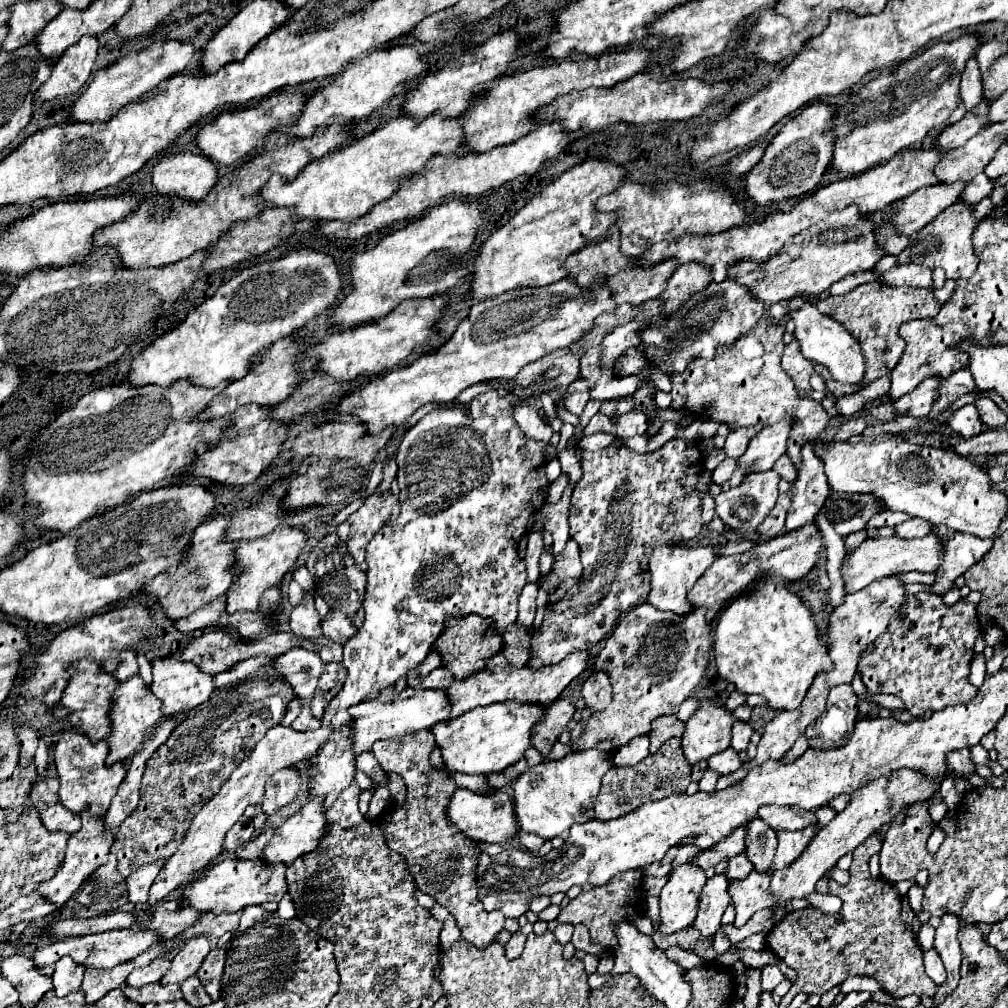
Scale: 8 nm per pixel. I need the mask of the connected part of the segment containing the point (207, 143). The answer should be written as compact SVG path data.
M280 93L280 95L270 95L270 97L262 99L254 107L246 107L240 111L222 111L216 119L212 119L208 125L204 125L194 135L194 141L206 157L216 159L222 165L230 165L236 159L250 153L254 149L254 145L266 137L266 133L274 131L280 125L286 125L286 123L290 125L292 121L296 121L296 117L300 115L302 103L304 103L304 95Z

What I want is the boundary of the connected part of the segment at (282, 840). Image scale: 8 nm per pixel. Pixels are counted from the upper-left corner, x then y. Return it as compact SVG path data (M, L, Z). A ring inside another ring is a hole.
M308 801L298 813L288 817L282 827L276 829L270 843L258 857L264 865L294 863L300 855L310 853L318 847L324 835L324 809L322 801Z

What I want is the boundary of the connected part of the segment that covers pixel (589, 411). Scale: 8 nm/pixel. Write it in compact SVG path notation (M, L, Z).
M589 400L586 404L584 411L582 415L579 417L580 424L576 429L574 433L574 437L576 437L576 443L580 441L580 433L584 430L584 428L587 426L590 419L598 413L601 406L601 401L598 400Z

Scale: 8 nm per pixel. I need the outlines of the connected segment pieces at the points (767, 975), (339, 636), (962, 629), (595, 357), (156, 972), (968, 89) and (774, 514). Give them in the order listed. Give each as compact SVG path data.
M768 965L762 969L762 991L772 993L776 989L776 985L780 981L784 981L786 977L782 975L782 971L778 969L778 965Z
M330 609L328 615L320 621L320 625L322 625L322 633L340 645L344 645L344 641L348 641L350 637L356 635L354 623L340 609Z
M922 591L908 597L908 605L904 605L896 617L888 625L884 637L876 641L872 653L858 665L868 693L900 697L914 717L924 717L926 711L940 711L948 705L970 701L976 695L976 687L968 683L968 671L974 657L972 647L980 635L976 605L960 599L956 605L948 607L940 595Z
M592 347L590 351L586 351L586 355L580 361L580 375L582 379L588 379L588 387L592 389L596 385L596 381L600 379L600 359L602 359L602 347Z
M162 955L162 957L154 959L150 965L132 971L132 975L128 975L126 983L130 987L142 987L142 985L148 985L148 983L156 983L156 981L160 981L164 977L164 973L168 969L170 969L170 959Z
M976 57L968 59L966 69L962 73L960 81L960 97L966 109L972 109L972 105L978 105L982 101L982 85L980 85L980 69Z
M792 491L782 493L778 497L774 509L768 513L768 517L762 521L762 525L756 529L756 533L762 535L762 539L772 539L772 537L780 535L780 531L784 529L788 507L790 507L790 497L792 497Z

